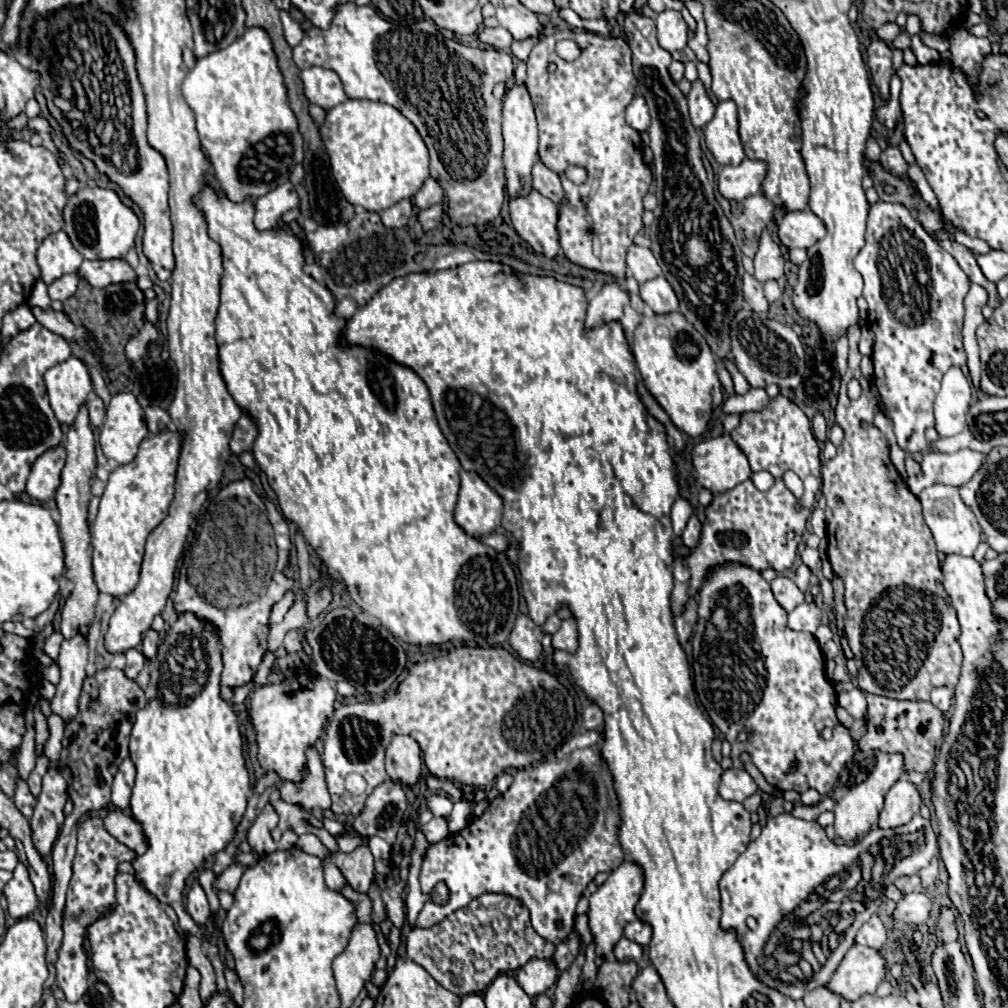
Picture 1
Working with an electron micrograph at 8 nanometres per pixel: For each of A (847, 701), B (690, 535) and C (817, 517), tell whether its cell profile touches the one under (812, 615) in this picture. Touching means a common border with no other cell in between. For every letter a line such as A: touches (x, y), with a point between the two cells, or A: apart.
A: apart
B: apart
C: apart

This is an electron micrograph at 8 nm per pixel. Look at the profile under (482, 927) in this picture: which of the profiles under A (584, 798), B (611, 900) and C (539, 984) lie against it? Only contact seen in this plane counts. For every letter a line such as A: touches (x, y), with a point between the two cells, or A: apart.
A: touches (501, 894)
B: apart
C: touches (529, 960)

